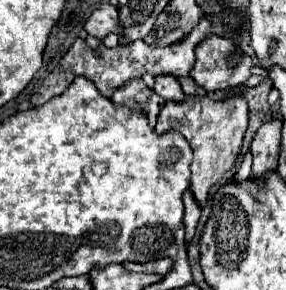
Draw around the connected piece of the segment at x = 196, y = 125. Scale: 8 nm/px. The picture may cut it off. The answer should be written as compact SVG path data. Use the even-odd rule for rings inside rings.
M244 96L228 98L224 102L214 102L212 98L186 98L186 102L180 104L164 104L158 116L156 132L166 134L170 130L176 130L190 142L194 152L194 160L190 166L192 170L190 192L200 208L206 206L208 190L214 184L218 184L228 170L232 170L240 154L246 128L248 128L248 104Z

